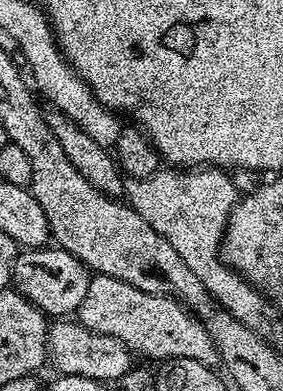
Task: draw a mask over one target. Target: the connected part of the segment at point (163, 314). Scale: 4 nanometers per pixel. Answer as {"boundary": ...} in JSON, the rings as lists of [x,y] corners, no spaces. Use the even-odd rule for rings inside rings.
{"boundary":[[[94,274],[87,285],[87,297],[83,297],[75,315],[86,329],[123,341],[123,345],[127,345],[137,357],[146,355],[149,359],[161,359],[160,361],[190,359],[211,368],[216,368],[221,362],[221,354],[211,341],[207,329],[188,307],[181,306],[176,299],[170,299],[167,295],[143,293],[143,289],[135,289],[135,285],[127,285],[127,281],[119,281],[115,277]]]}

